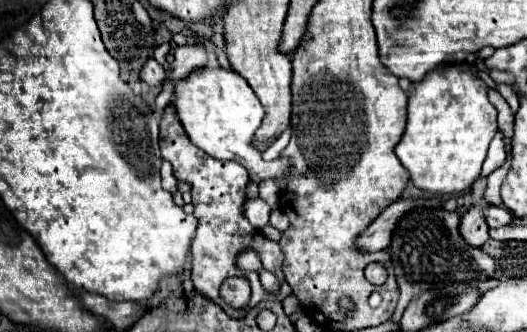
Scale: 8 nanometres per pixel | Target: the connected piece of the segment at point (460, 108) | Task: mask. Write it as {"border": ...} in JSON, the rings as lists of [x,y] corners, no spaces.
{"border":[[[447,63],[445,67],[427,73],[423,81],[415,83],[409,93],[407,127],[395,147],[395,155],[411,173],[415,187],[435,195],[453,195],[467,189],[479,177],[489,143],[497,133],[497,109],[491,105],[487,93],[487,83],[483,83],[467,63]]]}

